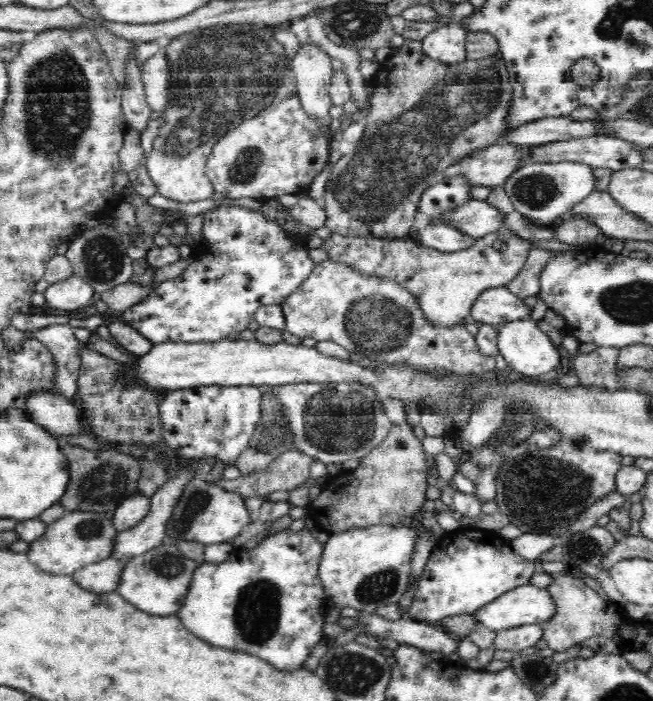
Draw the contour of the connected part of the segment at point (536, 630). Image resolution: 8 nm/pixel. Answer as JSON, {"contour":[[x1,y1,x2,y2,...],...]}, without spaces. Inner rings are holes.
{"contour":[[539,623,524,624,496,631,496,634,494,642,496,649,520,652,529,647,535,647,543,638,543,627]]}

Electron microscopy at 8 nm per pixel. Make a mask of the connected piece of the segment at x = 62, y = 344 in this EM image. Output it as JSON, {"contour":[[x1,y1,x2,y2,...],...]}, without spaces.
{"contour":[[67,323,25,332,29,338,39,340,52,351,56,361,54,385,57,393,68,401,74,399,78,392,78,374,82,364,82,357,78,354,80,340,76,339,74,329]]}

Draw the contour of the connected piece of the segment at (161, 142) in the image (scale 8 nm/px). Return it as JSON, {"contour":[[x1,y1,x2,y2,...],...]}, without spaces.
{"contour":[[241,22,209,25,204,30,194,29,169,40,164,51,166,63,169,64,169,104,160,114,164,124,146,158,148,176,158,189,158,194,176,202,206,200,214,194,215,190,205,173,215,142,244,120,270,107,276,99,276,88,282,75,292,68,290,58,286,59,286,53,276,41,276,32,280,32,276,24]]}

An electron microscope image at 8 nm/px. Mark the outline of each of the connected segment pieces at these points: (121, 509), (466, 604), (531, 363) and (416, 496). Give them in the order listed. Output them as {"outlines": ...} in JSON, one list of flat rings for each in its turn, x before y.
{"outlines":[[[138,492,124,499,114,511,112,520,119,531,129,531,142,522,148,515,151,498]],[[452,534,450,542,444,548,435,547,429,556,407,616,437,625,438,621,446,616,471,614,498,599,505,592,531,584,538,572,538,562,526,560,516,553,510,544,511,542,504,538,480,540]],[[531,318,497,326,497,345,507,364,525,376,538,376,545,372,554,371,560,364,562,349,554,346,546,333]],[[406,423,394,425,382,444,373,448,355,470,337,468,326,477,319,496,308,505,307,519,315,529,327,534,347,532,349,529,364,529,370,525,398,526,402,517,414,518,422,511,422,506,427,500,425,492,428,486,426,481,429,476,428,471,426,452,422,447,422,441,414,435,413,428]]]}

